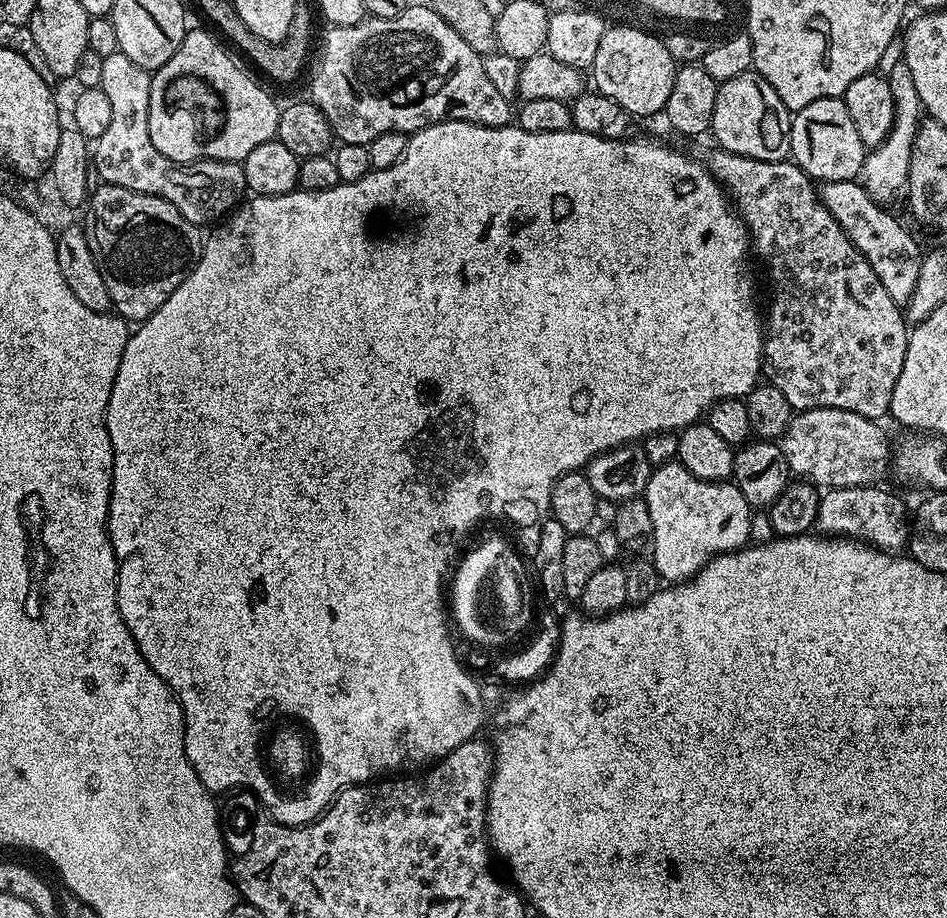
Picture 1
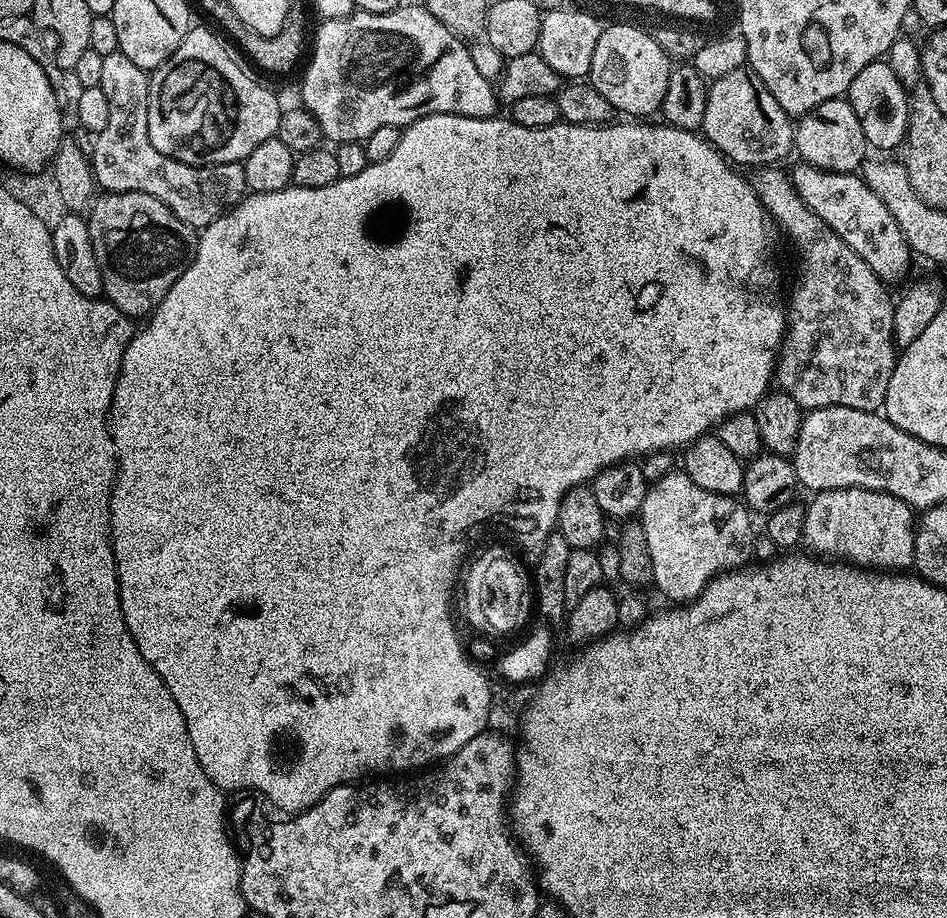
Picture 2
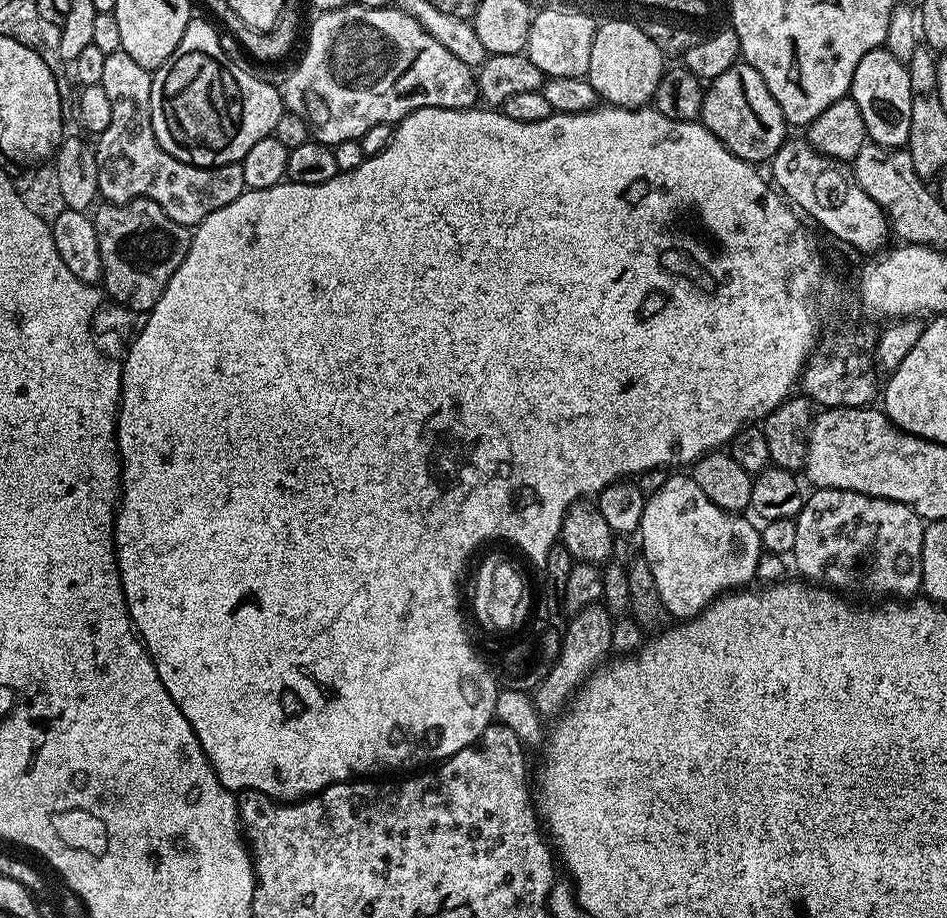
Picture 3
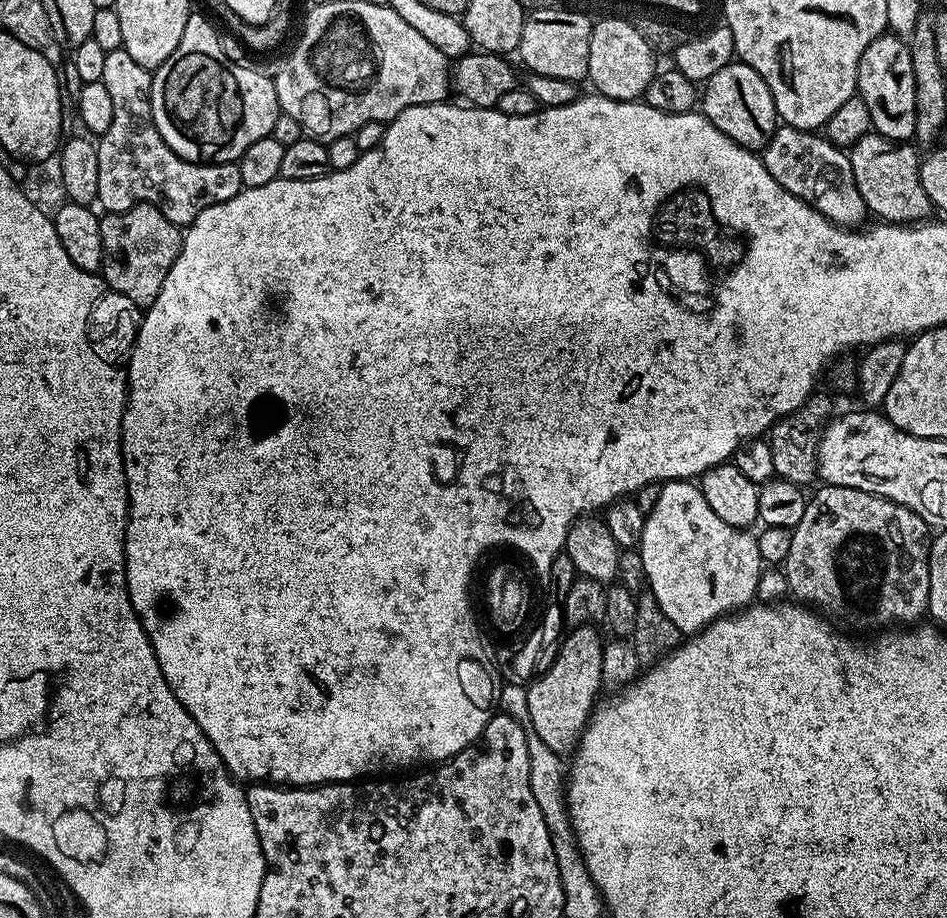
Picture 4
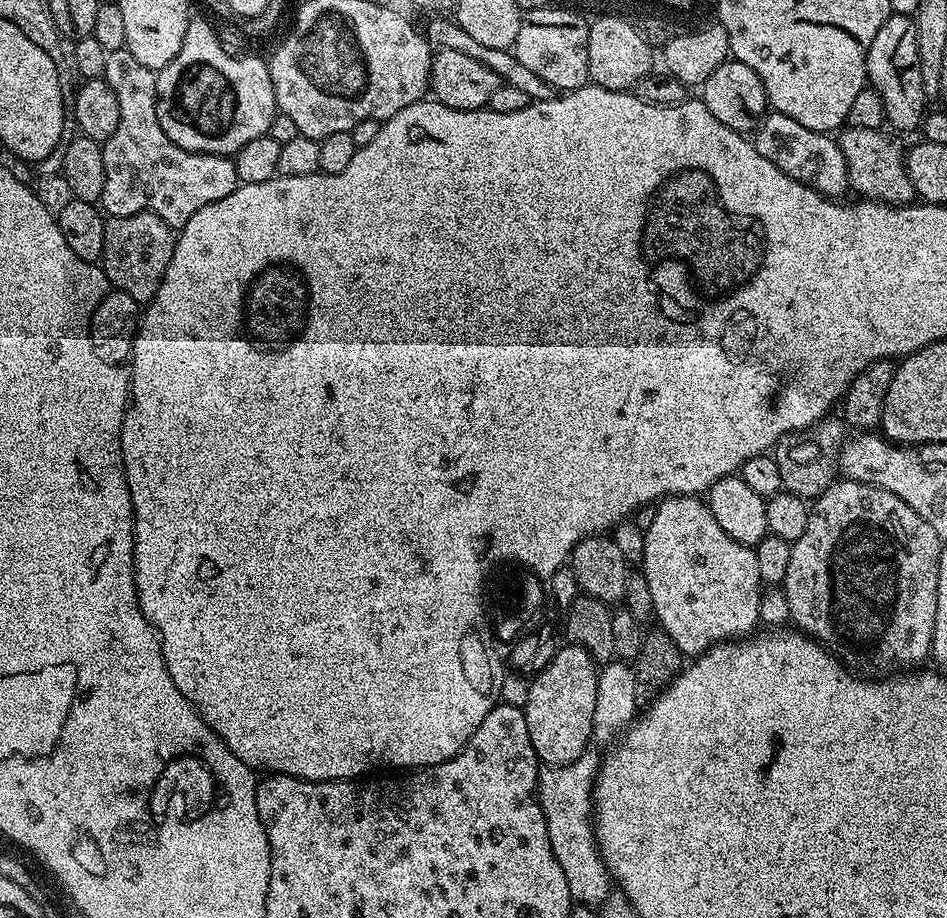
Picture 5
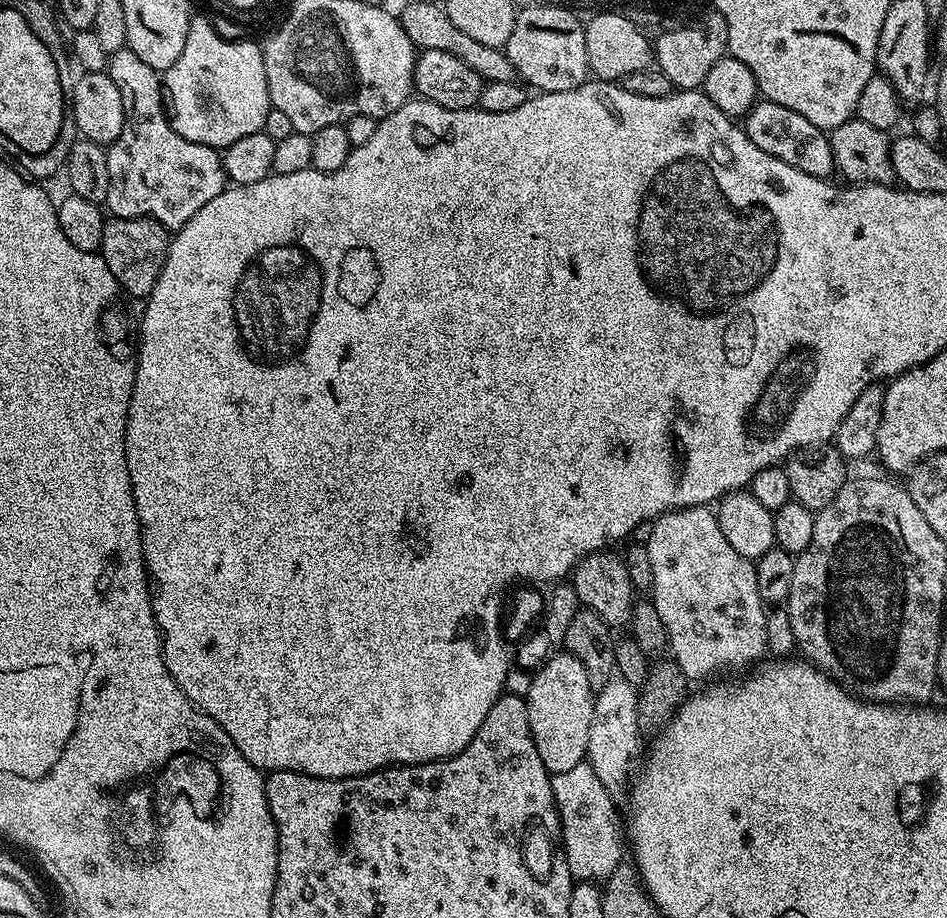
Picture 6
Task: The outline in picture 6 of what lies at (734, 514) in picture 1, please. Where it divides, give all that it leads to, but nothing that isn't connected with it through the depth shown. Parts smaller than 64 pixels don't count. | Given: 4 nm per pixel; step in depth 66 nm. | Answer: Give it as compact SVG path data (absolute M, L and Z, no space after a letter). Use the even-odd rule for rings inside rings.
M711 507L677 508L675 512L657 516L646 547L650 554L650 567L654 570L650 599L657 607L668 635L671 659L675 660L689 682L707 681L731 668L747 669L763 657L760 655L765 655L768 612L758 594L755 563L742 558L742 554L726 542L726 534L722 534L722 526L718 526L716 513Z

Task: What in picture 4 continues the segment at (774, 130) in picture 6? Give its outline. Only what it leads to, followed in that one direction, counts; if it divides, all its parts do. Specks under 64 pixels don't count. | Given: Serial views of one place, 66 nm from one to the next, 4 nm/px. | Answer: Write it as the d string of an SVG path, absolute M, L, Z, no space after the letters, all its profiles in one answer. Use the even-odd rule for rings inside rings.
M787 126L777 127L772 140L762 149L762 159L766 170L774 174L774 182L778 182L778 186L790 194L802 197L830 223L852 230L863 225L864 219L869 219L866 202L862 202L862 194L858 194L858 186L852 180L848 152L829 142L827 135Z

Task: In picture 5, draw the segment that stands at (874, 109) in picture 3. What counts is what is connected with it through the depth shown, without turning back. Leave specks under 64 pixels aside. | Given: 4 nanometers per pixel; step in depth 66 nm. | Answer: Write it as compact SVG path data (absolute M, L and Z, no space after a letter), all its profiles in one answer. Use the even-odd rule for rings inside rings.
M893 14L882 22L874 42L870 42L866 54L866 80L882 98L884 118L900 132L919 129L926 111L926 97L922 86L922 64L918 62L918 42L913 17L908 14Z

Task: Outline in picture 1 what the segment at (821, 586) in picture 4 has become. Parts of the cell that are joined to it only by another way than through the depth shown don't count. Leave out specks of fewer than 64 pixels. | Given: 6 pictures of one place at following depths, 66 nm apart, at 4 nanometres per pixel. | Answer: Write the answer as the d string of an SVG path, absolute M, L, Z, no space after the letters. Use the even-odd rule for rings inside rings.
M855 484L849 488L830 488L820 497L816 528L821 533L861 540L882 552L899 553L908 543L910 512L892 492L871 484Z

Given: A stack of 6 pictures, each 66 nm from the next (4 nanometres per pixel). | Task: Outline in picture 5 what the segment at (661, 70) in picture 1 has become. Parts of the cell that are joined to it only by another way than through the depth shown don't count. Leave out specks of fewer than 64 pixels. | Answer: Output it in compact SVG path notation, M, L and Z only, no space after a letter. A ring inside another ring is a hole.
M600 14L588 25L588 79L606 90L627 92L653 71L653 45L620 14Z

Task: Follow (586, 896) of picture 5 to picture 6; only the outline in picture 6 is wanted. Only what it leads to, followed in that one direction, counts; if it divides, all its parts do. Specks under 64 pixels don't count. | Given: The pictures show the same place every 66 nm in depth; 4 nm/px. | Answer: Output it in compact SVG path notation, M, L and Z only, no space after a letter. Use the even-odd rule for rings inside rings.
M587 762L562 770L552 776L552 794L556 803L556 813L560 819L560 847L564 850L564 861L573 881L603 882L626 856L626 844L622 839L622 828L616 825L616 808L608 789L598 782L598 776Z

